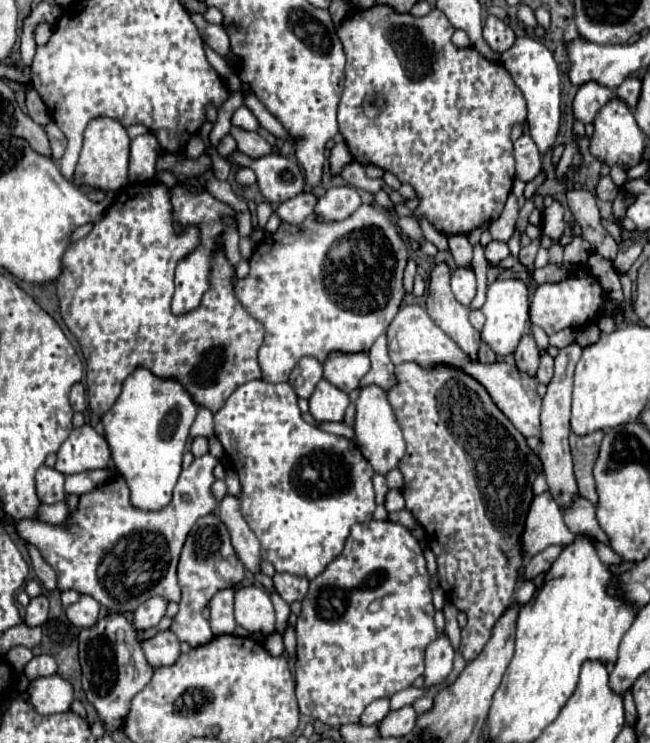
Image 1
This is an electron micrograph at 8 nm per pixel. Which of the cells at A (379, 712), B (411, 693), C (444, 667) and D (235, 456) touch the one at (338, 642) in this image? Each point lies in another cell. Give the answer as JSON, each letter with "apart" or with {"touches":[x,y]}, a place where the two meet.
{"A":{"touches":[369,704]},"B":{"touches":[400,690]},"C":{"touches":[424,654]},"D":{"touches":[343,547]}}

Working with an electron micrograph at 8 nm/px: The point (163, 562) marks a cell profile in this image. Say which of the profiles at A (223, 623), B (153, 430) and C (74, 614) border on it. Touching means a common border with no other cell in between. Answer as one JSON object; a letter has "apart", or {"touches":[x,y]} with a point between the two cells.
{"A":"apart","B":{"touches":[141,508]},"C":{"touches":[93,598]}}

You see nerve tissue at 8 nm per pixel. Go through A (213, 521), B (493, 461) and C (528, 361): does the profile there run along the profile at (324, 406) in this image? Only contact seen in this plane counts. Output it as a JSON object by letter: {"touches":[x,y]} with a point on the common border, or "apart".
{"A":"apart","B":"apart","C":"apart"}

